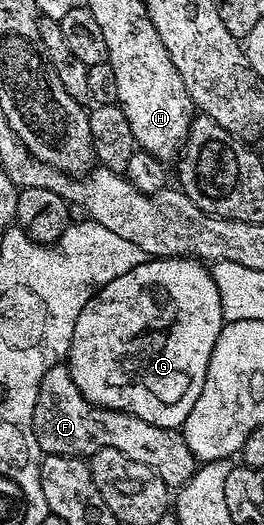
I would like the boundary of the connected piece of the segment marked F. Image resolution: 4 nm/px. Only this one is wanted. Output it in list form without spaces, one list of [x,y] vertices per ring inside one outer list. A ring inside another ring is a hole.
[[[65,364],[52,367],[48,375],[40,379],[34,412],[34,434],[43,454],[55,453],[86,459],[104,447],[116,447],[116,451],[128,455],[128,459],[136,459],[136,463],[152,467],[152,471],[156,471],[156,475],[160,475],[160,479],[171,487],[185,485],[196,468],[194,453],[177,428],[153,426],[152,423],[144,423],[144,419],[136,419],[136,415],[94,405],[84,399]]]

